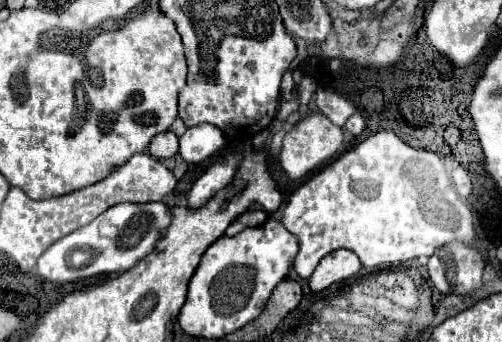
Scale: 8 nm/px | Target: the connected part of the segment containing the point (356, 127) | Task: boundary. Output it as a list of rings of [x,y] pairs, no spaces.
[[[355,112],[355,114],[345,122],[345,130],[349,130],[353,136],[359,136],[363,128],[365,128],[365,120],[363,120],[363,116],[361,116],[359,112]]]

